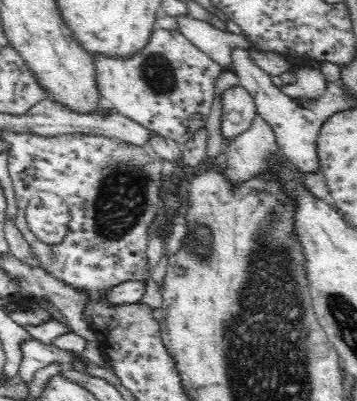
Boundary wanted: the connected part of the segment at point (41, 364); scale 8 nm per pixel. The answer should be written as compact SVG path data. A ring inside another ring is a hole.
M38 340L24 341L21 346L22 361L20 367L23 370L25 384L28 385L34 380L34 375L52 363L72 363L72 354L58 348L49 346Z

